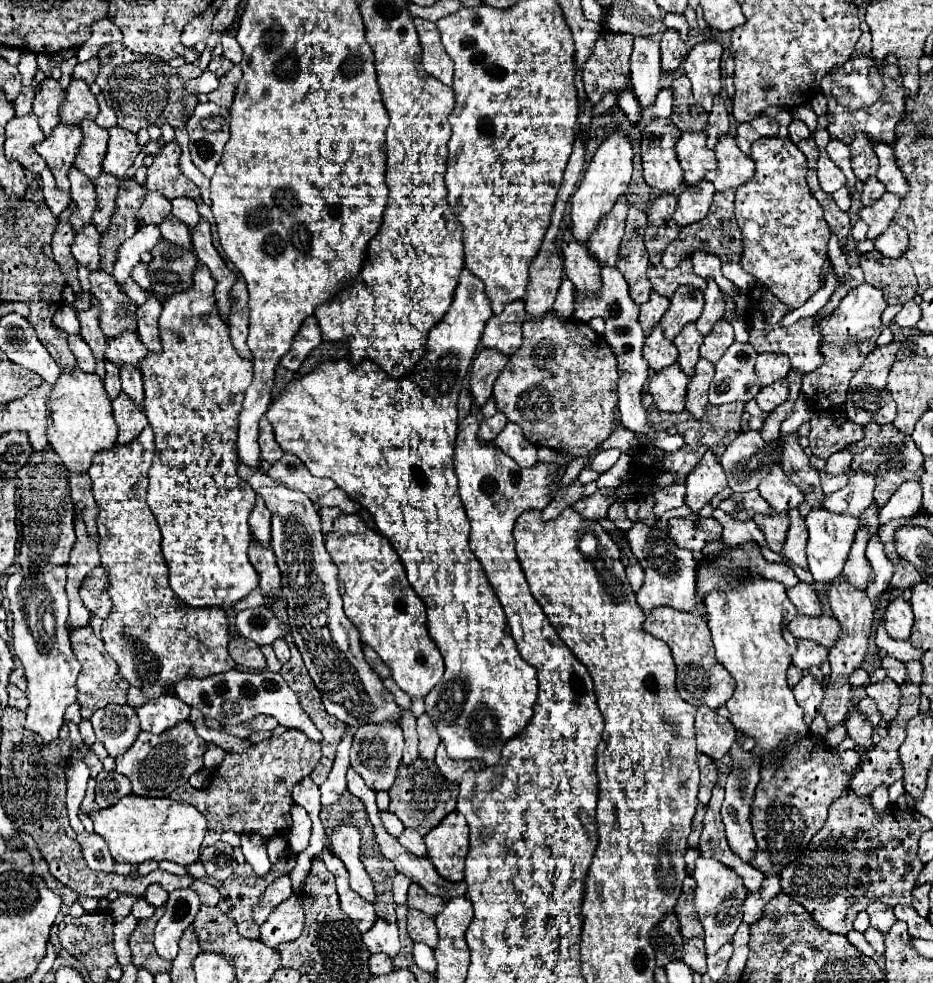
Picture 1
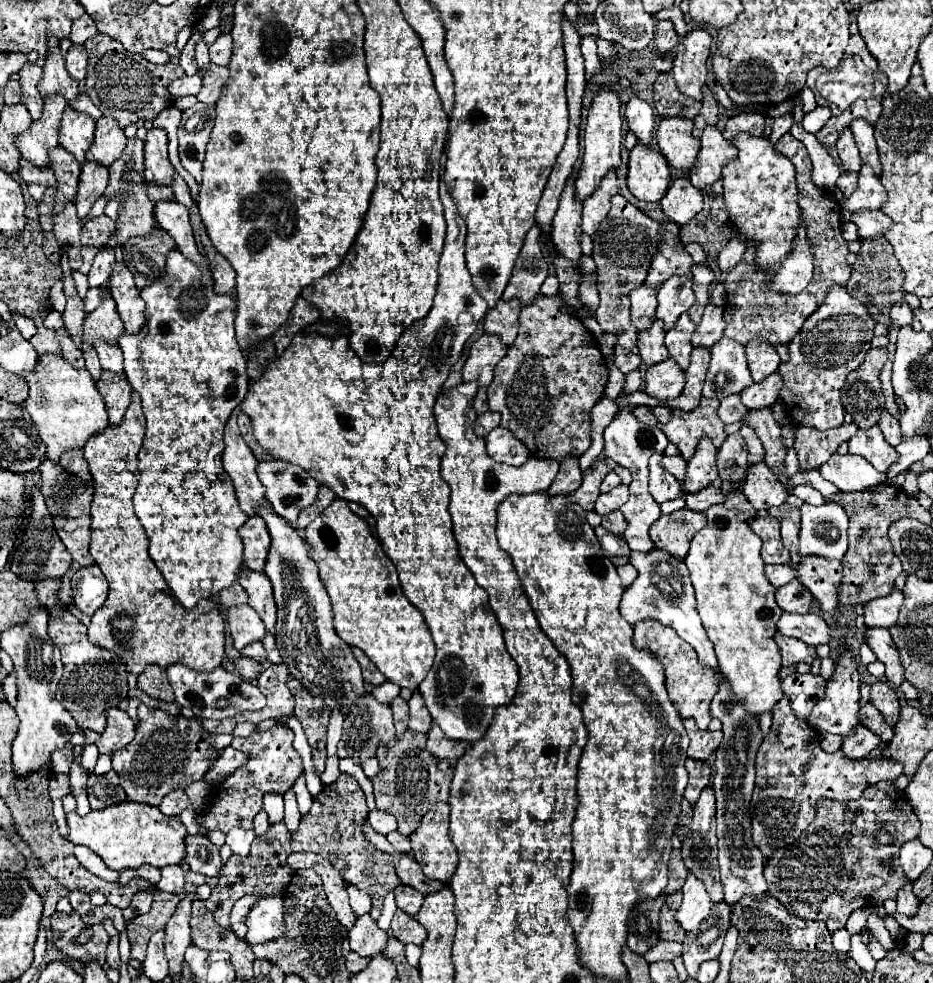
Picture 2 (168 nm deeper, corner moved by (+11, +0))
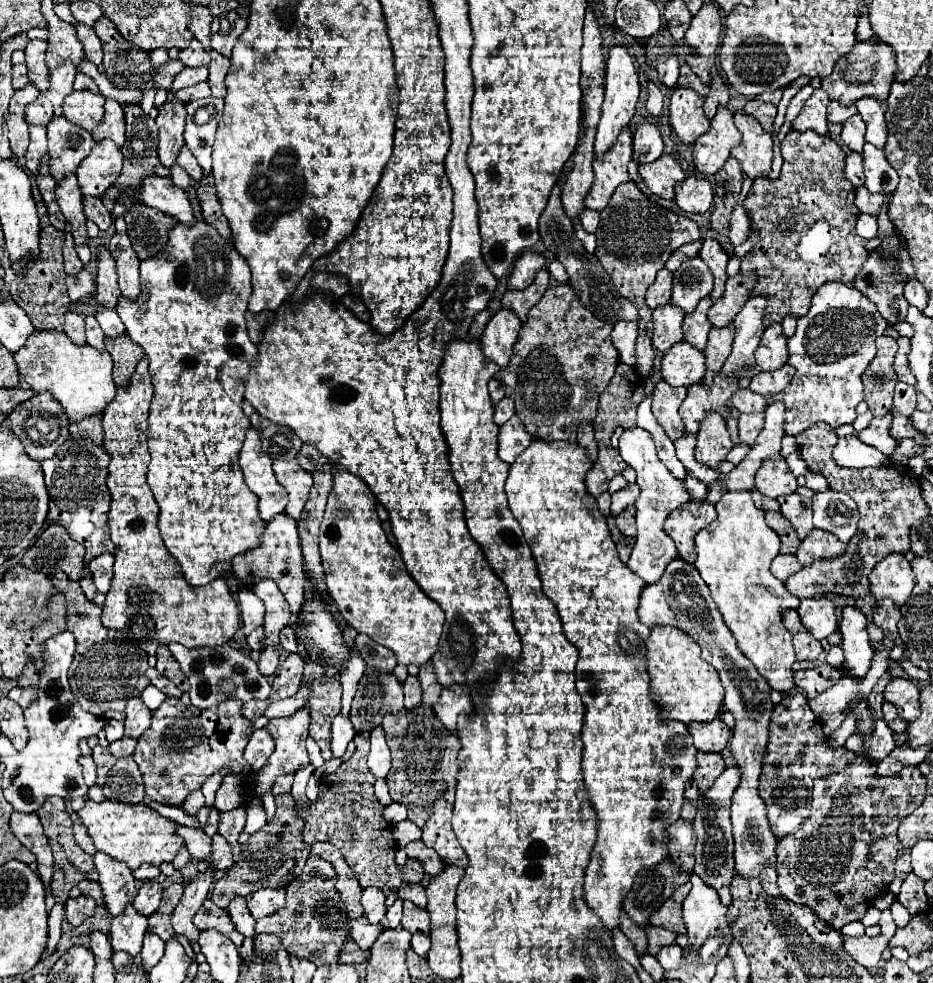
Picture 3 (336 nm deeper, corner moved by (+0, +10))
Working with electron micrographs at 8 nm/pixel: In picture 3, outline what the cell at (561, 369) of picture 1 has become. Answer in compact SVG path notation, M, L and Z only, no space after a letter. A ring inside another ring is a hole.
M555 285L531 307L507 369L497 373L507 395L515 401L517 417L535 439L577 441L581 421L593 421L599 395L607 389L619 353L611 343L611 323L597 319L575 297L571 285Z

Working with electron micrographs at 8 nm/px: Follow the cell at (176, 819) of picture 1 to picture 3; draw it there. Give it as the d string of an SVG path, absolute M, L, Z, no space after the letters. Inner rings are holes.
M85 797L85 805L77 811L81 821L85 823L95 847L115 861L125 863L129 869L137 869L143 863L159 867L165 861L173 861L177 851L183 847L183 839L175 835L177 823L161 817L147 805L129 805L119 801L103 801L95 803Z

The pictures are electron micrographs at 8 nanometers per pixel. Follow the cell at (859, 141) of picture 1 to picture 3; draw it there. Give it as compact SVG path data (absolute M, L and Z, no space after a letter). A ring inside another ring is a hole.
M853 115L853 117L849 117L849 119L843 123L841 139L843 139L843 143L845 143L851 151L863 153L863 143L865 143L865 125L863 125L863 119L861 119L859 115Z

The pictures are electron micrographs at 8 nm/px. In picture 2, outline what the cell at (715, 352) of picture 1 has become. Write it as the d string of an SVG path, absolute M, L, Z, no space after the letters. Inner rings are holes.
M708 303L702 315L700 325L692 333L692 345L710 349L714 343L722 339L724 333L724 319L722 319L722 307L716 307L714 303Z

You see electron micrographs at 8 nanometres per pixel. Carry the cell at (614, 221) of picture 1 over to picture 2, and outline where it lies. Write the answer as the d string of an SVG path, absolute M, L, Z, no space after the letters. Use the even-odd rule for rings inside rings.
M606 175L600 189L596 189L596 193L592 193L592 197L588 197L584 201L584 211L582 211L582 231L586 235L596 235L600 223L604 217L608 217L610 211L610 199L612 195L616 195L616 175Z

